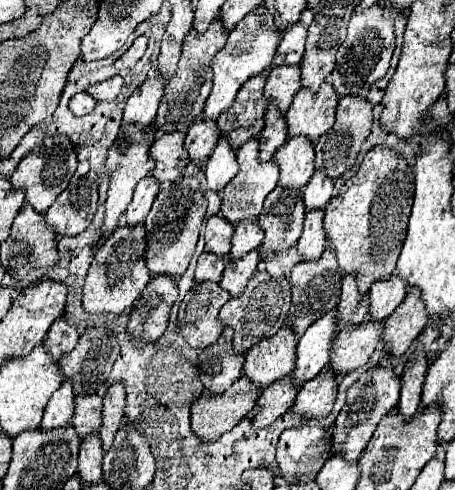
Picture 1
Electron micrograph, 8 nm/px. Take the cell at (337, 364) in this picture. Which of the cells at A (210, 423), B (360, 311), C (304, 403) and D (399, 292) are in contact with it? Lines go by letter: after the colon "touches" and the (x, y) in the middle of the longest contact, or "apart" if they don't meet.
A: apart
B: touches (353, 326)
C: touches (333, 370)
D: touches (375, 319)

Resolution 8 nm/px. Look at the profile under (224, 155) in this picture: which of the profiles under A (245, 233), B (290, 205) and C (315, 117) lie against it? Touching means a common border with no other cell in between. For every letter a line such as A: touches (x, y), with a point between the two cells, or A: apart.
A: apart
B: apart
C: apart

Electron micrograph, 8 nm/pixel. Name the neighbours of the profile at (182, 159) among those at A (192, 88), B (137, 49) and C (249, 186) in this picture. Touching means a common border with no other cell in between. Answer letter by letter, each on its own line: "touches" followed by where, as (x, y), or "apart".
A: touches (172, 131)
B: apart
C: apart

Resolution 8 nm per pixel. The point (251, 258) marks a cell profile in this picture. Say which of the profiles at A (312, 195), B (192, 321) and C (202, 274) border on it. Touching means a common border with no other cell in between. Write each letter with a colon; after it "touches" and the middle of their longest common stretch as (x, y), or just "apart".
A: apart
B: touches (225, 289)
C: touches (223, 270)

